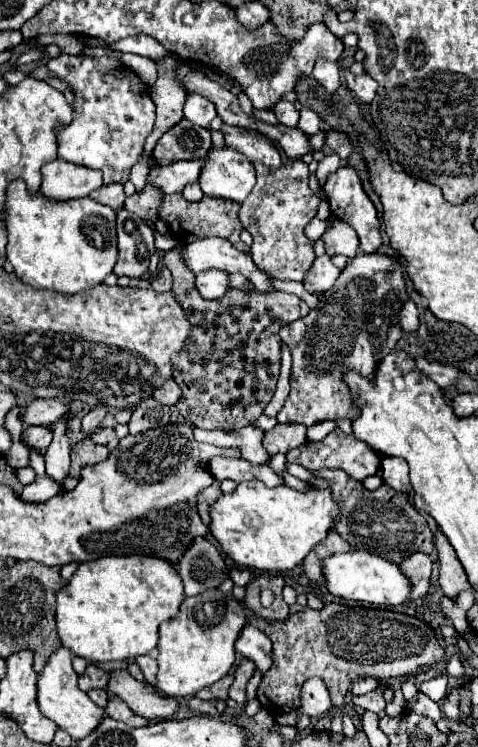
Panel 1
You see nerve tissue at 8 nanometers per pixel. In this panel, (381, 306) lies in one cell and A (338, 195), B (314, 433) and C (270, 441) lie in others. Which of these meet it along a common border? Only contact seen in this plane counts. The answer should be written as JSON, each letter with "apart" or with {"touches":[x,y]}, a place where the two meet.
{"A":{"touches":[367,253]},"B":{"touches":[320,422]},"C":{"touches":[293,422]}}

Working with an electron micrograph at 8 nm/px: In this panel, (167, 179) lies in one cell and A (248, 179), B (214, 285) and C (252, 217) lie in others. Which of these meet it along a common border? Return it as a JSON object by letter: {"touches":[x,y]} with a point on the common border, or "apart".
{"A":{"touches":[200,170]},"B":"apart","C":"apart"}

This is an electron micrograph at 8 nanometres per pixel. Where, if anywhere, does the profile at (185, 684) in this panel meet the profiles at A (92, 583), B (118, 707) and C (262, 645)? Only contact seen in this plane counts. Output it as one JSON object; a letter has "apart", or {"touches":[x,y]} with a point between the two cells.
{"A":{"touches":[167,621]},"B":"apart","C":{"touches":[236,640]}}

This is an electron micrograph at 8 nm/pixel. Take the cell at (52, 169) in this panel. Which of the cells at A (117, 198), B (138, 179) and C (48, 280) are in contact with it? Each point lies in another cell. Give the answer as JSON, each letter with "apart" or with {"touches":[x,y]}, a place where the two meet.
{"A":{"touches":[95,189]},"B":"apart","C":{"touches":[61,201]}}

